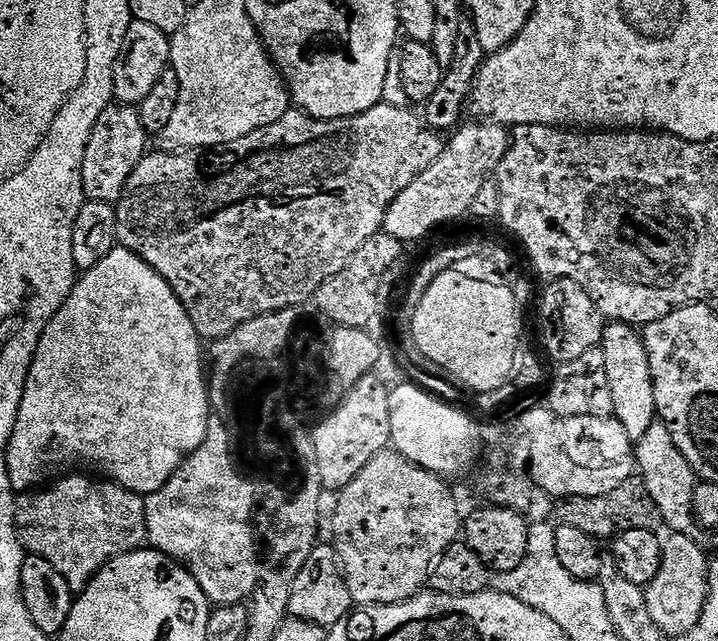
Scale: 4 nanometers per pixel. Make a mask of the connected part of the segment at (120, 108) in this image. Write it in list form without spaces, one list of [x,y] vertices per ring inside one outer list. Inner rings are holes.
[[[112,102],[98,118],[84,159],[84,195],[88,200],[116,202],[128,189],[130,174],[134,174],[150,148],[140,111],[139,107],[130,104]]]

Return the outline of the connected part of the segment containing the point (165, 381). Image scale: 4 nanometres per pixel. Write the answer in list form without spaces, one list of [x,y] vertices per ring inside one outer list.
[[[118,246],[110,254],[106,254],[106,258],[98,262],[98,266],[87,269],[77,279],[66,302],[60,307],[58,314],[54,314],[54,318],[46,325],[40,336],[36,357],[32,360],[32,368],[28,372],[28,381],[24,387],[24,397],[16,415],[12,441],[8,444],[8,473],[12,479],[13,489],[32,490],[45,482],[55,481],[71,473],[75,469],[72,468],[75,464],[89,464],[90,467],[100,471],[97,473],[103,474],[117,484],[123,484],[131,492],[141,494],[157,492],[210,436],[208,388],[204,385],[204,364],[200,361],[200,344],[202,345],[202,340],[193,317],[167,280],[163,280],[141,256],[137,256],[129,248]]]

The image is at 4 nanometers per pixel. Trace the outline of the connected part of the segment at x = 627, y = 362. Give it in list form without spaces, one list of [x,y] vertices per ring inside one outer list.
[[[612,322],[605,327],[602,347],[616,402],[615,419],[626,426],[633,438],[641,438],[658,420],[656,381],[643,335],[631,324]]]

